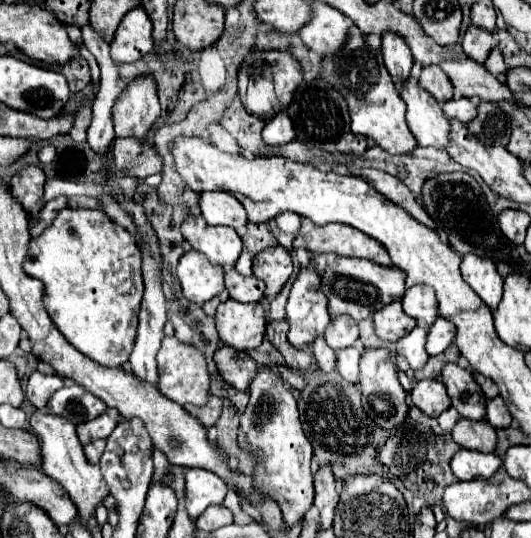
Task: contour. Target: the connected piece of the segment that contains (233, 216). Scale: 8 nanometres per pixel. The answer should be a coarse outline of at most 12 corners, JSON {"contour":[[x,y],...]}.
{"contour":[[221,190],[203,192],[199,206],[209,226],[247,224],[245,208]]}

